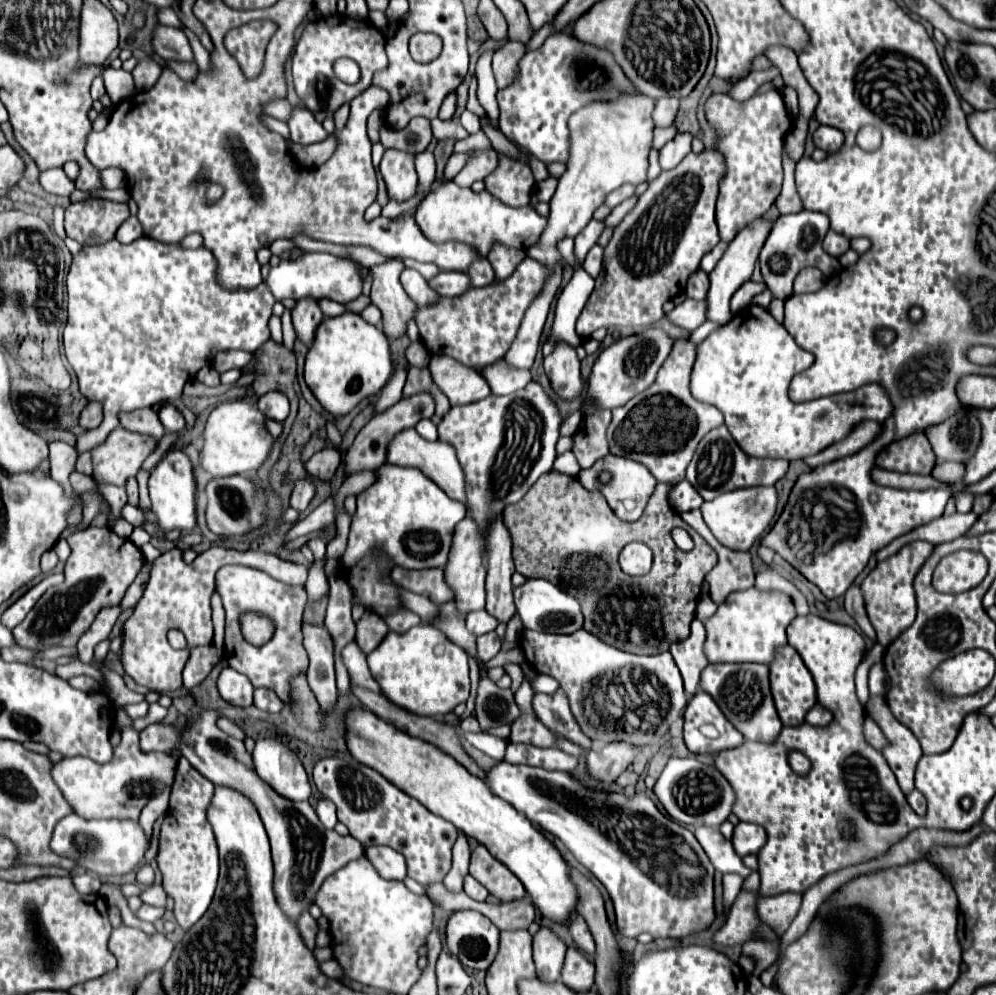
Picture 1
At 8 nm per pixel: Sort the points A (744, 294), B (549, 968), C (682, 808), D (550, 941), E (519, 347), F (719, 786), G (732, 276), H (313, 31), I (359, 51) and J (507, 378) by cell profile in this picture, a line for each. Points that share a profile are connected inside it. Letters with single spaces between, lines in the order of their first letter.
A
B D
C F
E
G
H I
J

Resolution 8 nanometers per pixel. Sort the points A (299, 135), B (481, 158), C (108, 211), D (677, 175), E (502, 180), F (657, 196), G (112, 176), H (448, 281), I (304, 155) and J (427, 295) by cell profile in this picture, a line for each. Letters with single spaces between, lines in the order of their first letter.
A
B
C
D F
E
G
H
I
J

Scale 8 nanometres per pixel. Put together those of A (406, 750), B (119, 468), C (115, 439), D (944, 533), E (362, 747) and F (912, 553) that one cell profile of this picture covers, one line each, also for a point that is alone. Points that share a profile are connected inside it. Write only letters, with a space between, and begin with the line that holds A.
A E
B C
D
F

